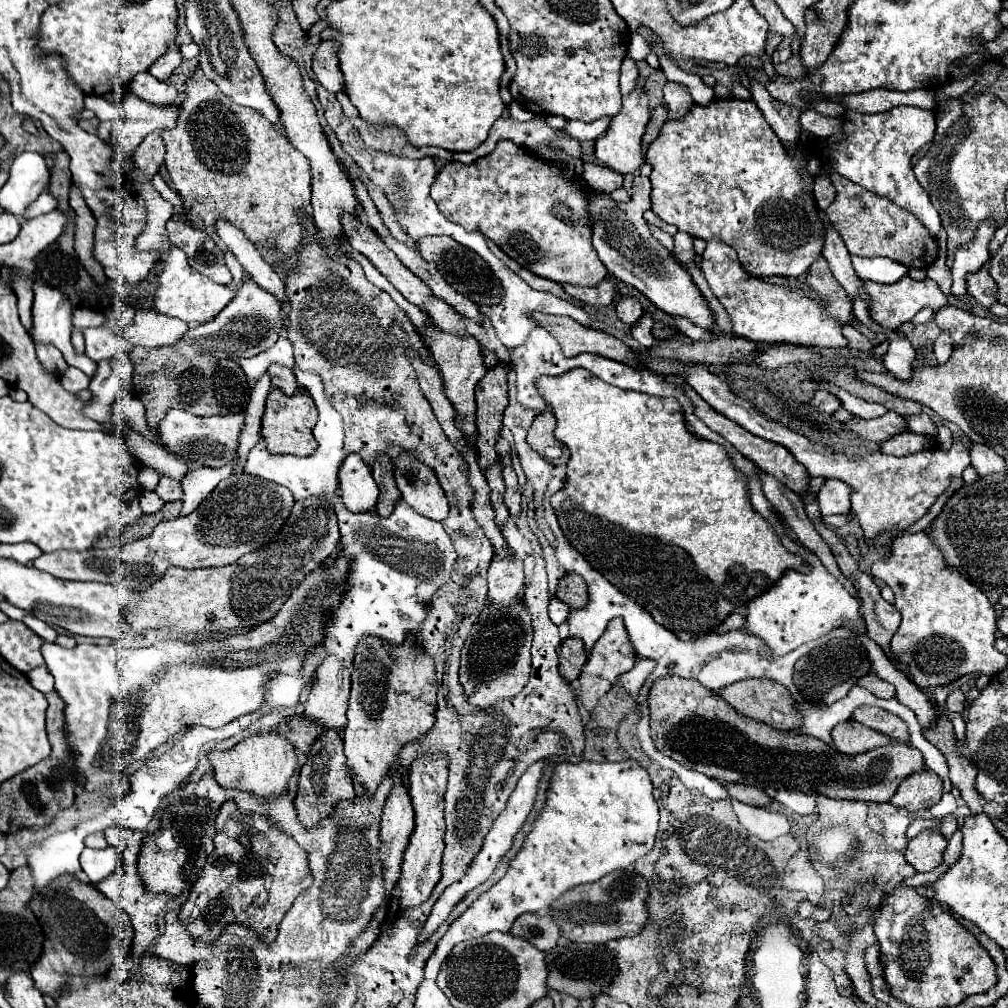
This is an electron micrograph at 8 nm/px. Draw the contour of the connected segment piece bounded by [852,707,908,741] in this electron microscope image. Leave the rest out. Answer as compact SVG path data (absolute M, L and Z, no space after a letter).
M858 707L858 709L852 713L852 719L858 721L858 723L868 725L870 729L876 729L876 731L892 737L892 739L908 741L906 723L904 723L900 717L888 713L888 711L880 709L880 707Z

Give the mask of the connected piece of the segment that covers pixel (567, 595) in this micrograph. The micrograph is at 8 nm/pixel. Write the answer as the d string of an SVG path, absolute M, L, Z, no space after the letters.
M566 573L558 583L556 597L560 601L564 601L570 609L578 609L578 607L584 607L584 603L586 603L586 591L588 591L588 587L580 575Z

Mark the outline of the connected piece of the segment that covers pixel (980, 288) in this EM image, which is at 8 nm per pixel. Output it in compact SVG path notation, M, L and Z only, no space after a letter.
M982 267L976 275L968 275L968 293L986 309L998 303L998 297L996 297L998 287L986 267Z

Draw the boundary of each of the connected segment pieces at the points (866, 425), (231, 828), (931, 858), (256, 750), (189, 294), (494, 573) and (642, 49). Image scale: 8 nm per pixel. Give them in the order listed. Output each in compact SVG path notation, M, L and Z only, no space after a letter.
M888 411L886 415L882 415L878 419L870 419L870 421L852 419L852 421L846 421L846 425L848 425L848 429L856 431L862 439L868 439L868 441L886 441L894 435L908 431L904 417L896 415L892 411Z
M234 801L220 807L216 829L216 847L204 865L202 877L192 885L180 919L192 937L202 941L214 941L226 923L240 921L252 927L264 943L272 943L278 923L292 907L292 899L312 885L308 855L288 833L272 825L266 815L244 813Z
M922 831L914 839L908 841L906 861L918 871L932 871L942 863L942 853L946 849L946 839L938 831Z
M264 731L252 737L246 737L240 743L236 743L232 749L226 749L226 751L214 749L208 753L208 761L212 765L216 781L222 787L250 791L262 797L276 797L288 791L290 781L298 771L298 759L292 749L292 743L274 731Z
M172 247L160 261L164 263L164 271L160 275L160 287L154 297L154 305L156 305L158 313L178 317L186 323L194 323L194 321L204 323L204 321L214 319L234 297L234 291L230 287L218 285L212 279L206 279L206 275L194 271L188 265L184 251L180 251L178 247Z
M508 551L504 559L492 559L488 567L488 589L494 603L506 607L512 605L516 597L520 597L520 591L524 587L522 569L522 561L512 551Z
M632 33L630 45L628 45L628 57L634 61L642 61L642 59L646 59L648 53L650 53L650 45L646 43L646 39L640 37L638 33Z

